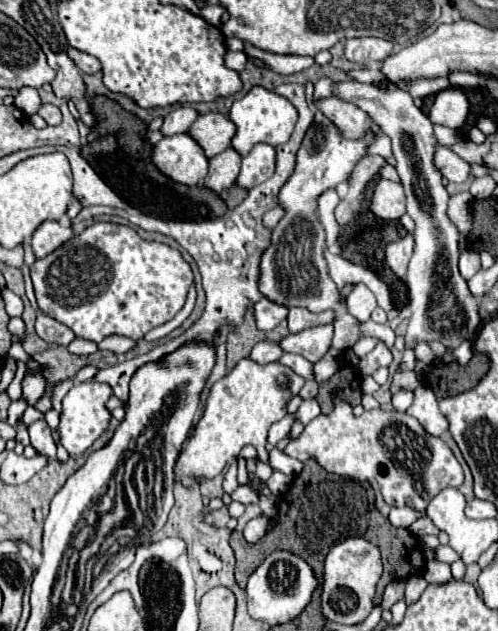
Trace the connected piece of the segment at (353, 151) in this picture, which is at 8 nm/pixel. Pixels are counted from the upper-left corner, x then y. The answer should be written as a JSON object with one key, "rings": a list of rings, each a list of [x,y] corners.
{"rings":[[[315,112],[315,122],[307,130],[303,144],[297,152],[297,166],[293,176],[279,192],[279,204],[285,208],[285,216],[277,224],[271,236],[271,246],[261,258],[261,280],[259,290],[271,302],[291,306],[303,306],[307,310],[333,310],[335,327],[331,348],[348,349],[359,340],[359,322],[347,312],[345,300],[341,300],[339,290],[327,276],[327,262],[323,258],[325,230],[317,220],[317,196],[339,182],[347,180],[357,160],[365,156],[365,150],[373,136],[367,132],[361,140],[345,140],[339,130],[321,114]]]}

